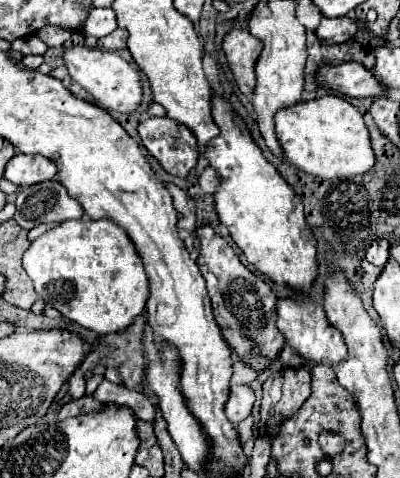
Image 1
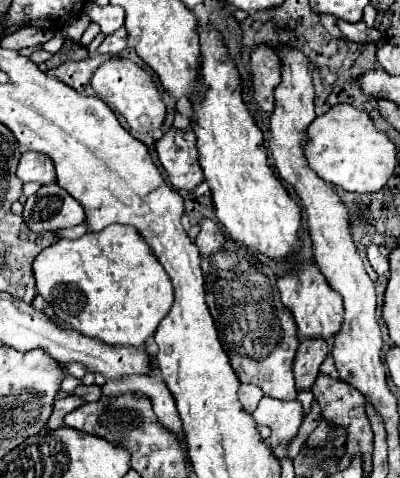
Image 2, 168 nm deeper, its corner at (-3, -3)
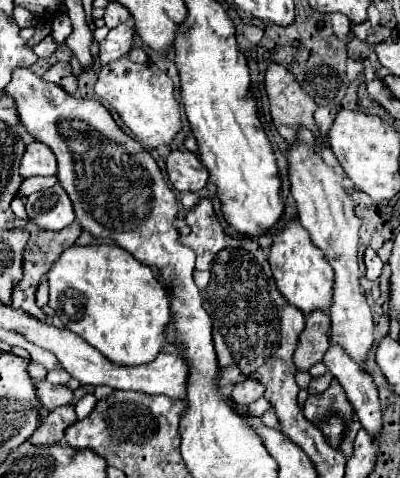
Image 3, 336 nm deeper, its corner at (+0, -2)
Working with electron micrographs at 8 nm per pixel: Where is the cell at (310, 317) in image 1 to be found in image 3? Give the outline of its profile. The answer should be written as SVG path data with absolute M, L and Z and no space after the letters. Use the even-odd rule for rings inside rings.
M288 222L288 226L276 234L268 262L280 294L292 306L302 310L304 314L310 314L312 310L324 310L324 312L330 310L332 290L334 290L334 270L326 262L324 254L310 242L310 236L300 226L300 222Z

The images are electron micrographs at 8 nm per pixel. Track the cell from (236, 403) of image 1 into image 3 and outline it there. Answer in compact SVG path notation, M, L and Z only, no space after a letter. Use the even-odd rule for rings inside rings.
M244 380L244 382L240 382L240 384L234 386L232 400L238 406L248 406L248 404L256 402L262 394L264 394L264 386L260 382L256 382L256 380Z

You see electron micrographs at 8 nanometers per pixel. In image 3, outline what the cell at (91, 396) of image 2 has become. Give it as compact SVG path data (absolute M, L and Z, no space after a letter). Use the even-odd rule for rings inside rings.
M38 380L36 390L42 406L48 410L54 410L62 404L70 404L74 400L74 390L64 384L50 384L48 380Z

